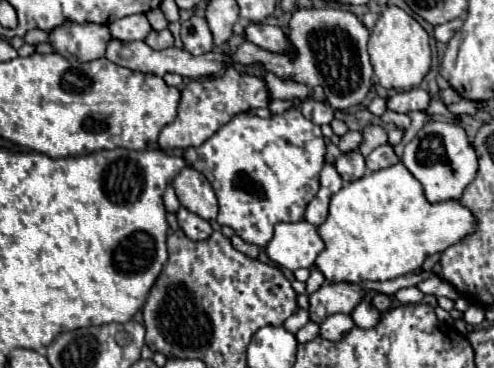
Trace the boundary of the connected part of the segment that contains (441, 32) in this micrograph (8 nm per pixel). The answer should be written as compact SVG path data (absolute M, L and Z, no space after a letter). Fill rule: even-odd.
M453 19L453 21L449 21L449 23L437 25L437 27L435 27L435 39L441 41L441 43L447 43L461 25L463 25L463 19Z

